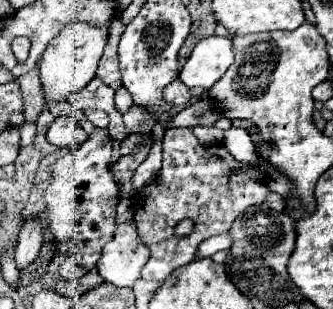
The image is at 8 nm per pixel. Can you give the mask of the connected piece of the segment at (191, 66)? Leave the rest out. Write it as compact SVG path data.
M209 36L203 38L191 52L179 80L193 88L201 86L209 90L233 64L233 36Z

